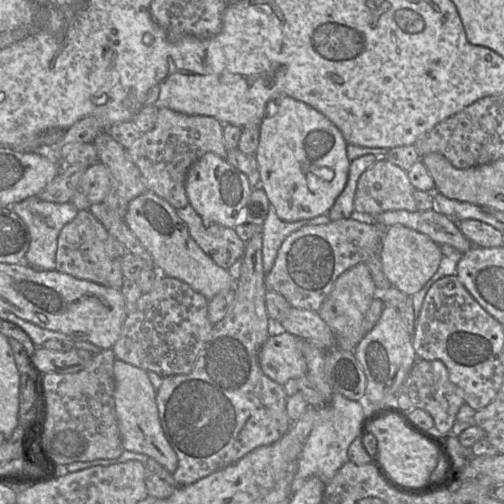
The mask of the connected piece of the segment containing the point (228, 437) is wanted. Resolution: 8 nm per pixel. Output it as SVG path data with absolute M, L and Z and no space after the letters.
M261 232L246 242L241 275L236 281L234 302L224 318L213 327L192 371L189 374L164 377L157 390L156 404L161 426L178 458L178 466L172 476L179 486L193 484L236 463L256 448L278 441L292 425L287 414L288 396L283 385L266 376L258 360L259 352L267 339L280 333L269 318L265 305L267 289L262 244Z

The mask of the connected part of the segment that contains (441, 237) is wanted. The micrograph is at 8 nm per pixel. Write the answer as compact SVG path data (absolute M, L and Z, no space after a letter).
M434 209L415 212L393 210L370 217L372 217L373 223L382 228L402 225L425 234L438 245L453 246L461 253L466 253L473 246L454 220Z

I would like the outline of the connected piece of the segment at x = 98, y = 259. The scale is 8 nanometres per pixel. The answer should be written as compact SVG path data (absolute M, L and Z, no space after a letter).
M89 209L80 210L59 233L55 270L108 288L120 289L124 281L121 264L126 253L125 247L110 235Z

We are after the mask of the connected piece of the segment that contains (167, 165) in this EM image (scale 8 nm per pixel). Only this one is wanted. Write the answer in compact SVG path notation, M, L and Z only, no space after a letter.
M159 108L154 128L141 136L127 149L138 167L148 190L169 202L175 209L189 204L185 181L190 167L207 152L225 159L222 122L212 116L186 115L169 108Z

